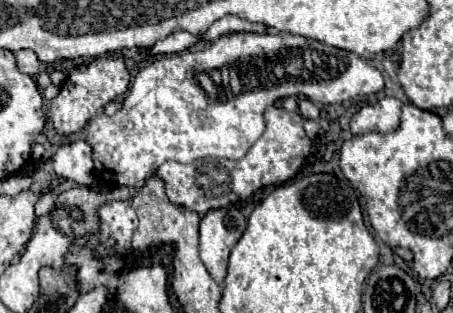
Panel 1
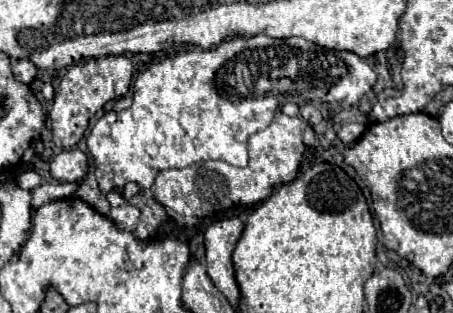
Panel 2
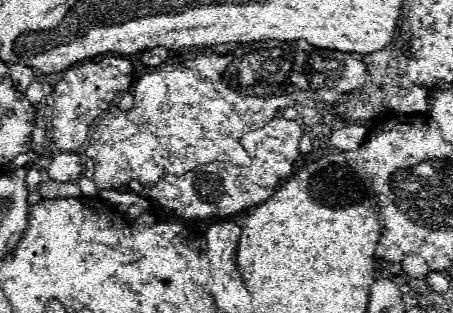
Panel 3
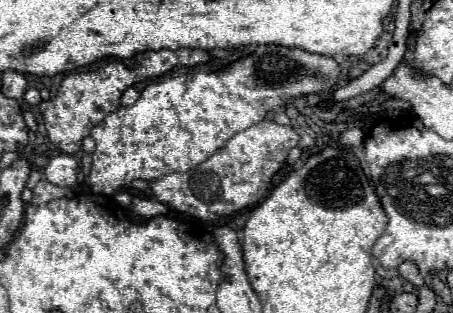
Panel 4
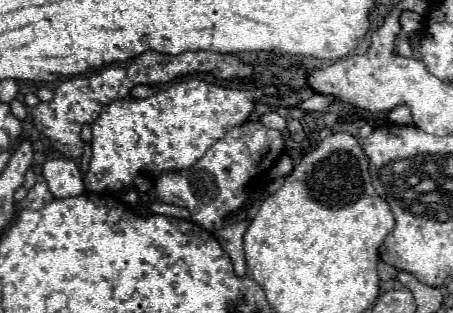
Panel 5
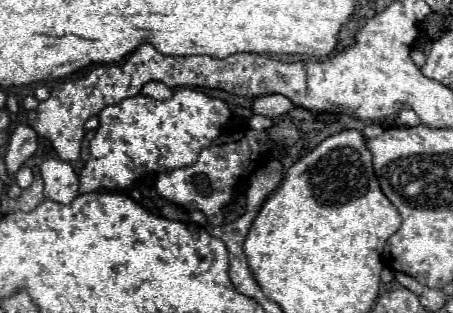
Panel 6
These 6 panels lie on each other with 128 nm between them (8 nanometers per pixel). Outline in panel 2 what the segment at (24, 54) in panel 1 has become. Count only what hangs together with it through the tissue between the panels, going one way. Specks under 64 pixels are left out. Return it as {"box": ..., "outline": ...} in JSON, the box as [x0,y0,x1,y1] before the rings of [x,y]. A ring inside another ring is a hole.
{"box":[12,60,36,84],"outline":[[[14,60],[12,62],[12,72],[14,72],[16,80],[20,80],[24,84],[30,84],[36,76],[36,66],[30,60]]]}

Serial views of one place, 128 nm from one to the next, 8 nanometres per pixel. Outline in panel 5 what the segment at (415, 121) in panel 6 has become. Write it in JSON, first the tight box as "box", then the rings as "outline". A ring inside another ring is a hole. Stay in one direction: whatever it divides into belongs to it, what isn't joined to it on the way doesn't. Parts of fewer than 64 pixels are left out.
{"box":[388,106,412,124],"outline":[[[406,106],[393,109],[388,115],[389,121],[396,124],[412,124],[412,117]]]}

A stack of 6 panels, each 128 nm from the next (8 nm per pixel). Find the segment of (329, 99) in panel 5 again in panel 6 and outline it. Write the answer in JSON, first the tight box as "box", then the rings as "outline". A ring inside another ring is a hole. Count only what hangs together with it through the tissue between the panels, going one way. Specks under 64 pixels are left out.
{"box":[252,94,296,118],"outline":[[[270,94],[270,96],[256,98],[252,108],[254,108],[256,114],[268,116],[268,118],[276,118],[276,116],[282,116],[282,114],[290,112],[296,106],[286,96],[282,96],[282,94]]]}

